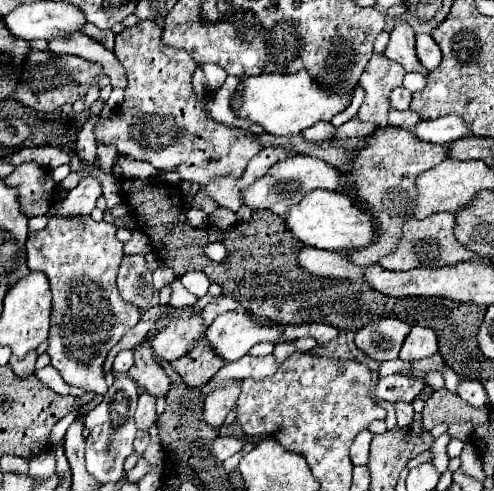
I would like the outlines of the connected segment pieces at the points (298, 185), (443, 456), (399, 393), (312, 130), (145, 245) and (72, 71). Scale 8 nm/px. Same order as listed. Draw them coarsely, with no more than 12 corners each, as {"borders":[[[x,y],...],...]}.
{"borders":[[[297,155],[247,187],[245,205],[285,217],[313,189],[343,191],[341,173]],[[449,433],[435,439],[429,451],[433,453],[439,473],[447,471]],[[387,375],[377,381],[383,401],[411,403],[425,387],[423,379]],[[315,123],[303,137],[309,141],[333,139],[335,127],[331,123]],[[133,231],[125,253],[147,255],[152,250],[143,231]],[[31,51],[15,99],[55,111],[109,85],[101,63]]]}

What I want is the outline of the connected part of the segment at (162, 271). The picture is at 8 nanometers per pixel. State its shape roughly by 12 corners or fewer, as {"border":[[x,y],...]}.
{"border":[[167,266],[153,273],[153,287],[160,291],[176,279]]}

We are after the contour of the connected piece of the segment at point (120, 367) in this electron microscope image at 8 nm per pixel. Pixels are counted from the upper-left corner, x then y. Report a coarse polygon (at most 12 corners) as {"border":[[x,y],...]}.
{"border":[[133,351],[115,357],[113,371],[127,373],[133,365]]}

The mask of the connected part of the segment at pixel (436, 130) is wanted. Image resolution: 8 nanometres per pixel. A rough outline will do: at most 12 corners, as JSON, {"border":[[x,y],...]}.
{"border":[[457,115],[423,121],[411,129],[429,143],[453,143],[471,137]]}

